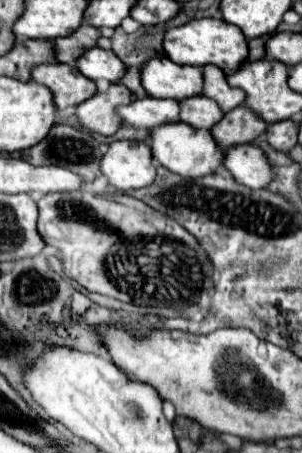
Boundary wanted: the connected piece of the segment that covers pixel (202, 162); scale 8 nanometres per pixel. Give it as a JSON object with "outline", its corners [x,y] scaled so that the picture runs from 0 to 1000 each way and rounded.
{"outline":[[[566,267],[520,276],[493,289],[487,316],[507,333],[507,347],[566,382],[606,386],[606,391],[666,391],[685,382],[705,382],[725,369],[725,347],[738,347],[738,329],[699,311],[699,294],[685,285],[646,285],[599,267]]]}

